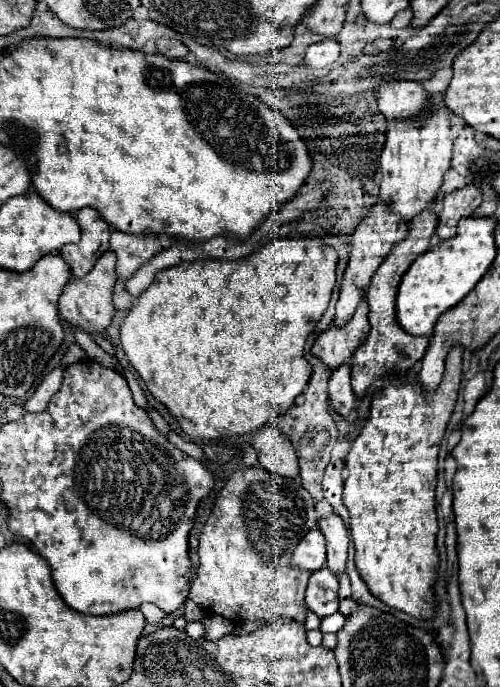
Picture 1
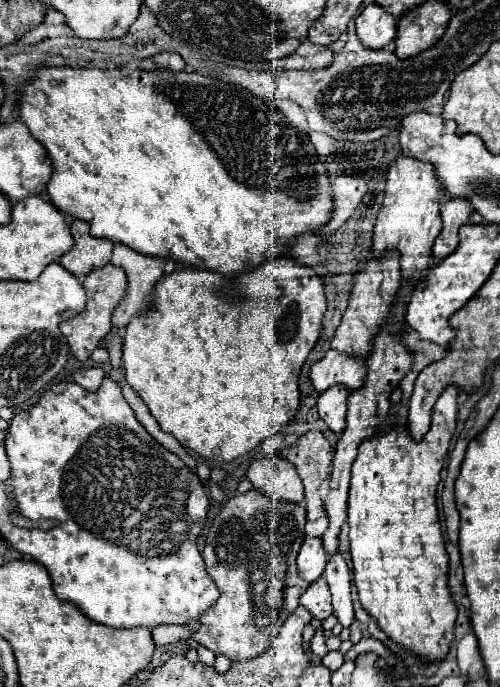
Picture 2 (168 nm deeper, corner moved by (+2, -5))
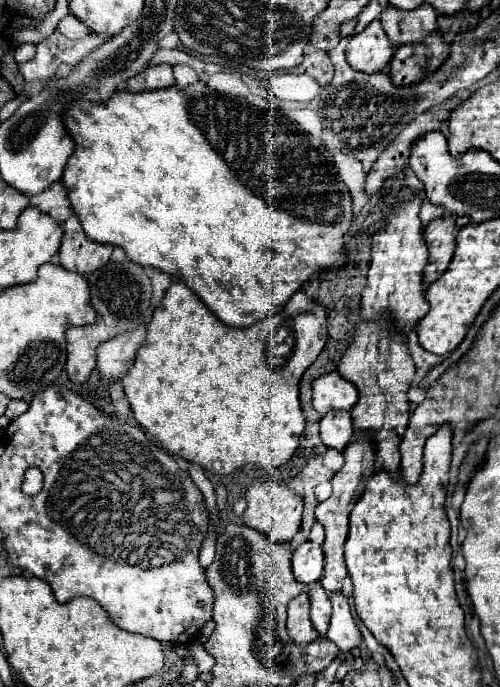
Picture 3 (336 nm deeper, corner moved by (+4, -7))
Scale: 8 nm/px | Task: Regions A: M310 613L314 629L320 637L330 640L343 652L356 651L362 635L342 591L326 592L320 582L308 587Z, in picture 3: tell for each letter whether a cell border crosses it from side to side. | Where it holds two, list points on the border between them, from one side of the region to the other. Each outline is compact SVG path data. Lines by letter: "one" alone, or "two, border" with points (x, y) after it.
A: two, border (329, 592), (328, 597), (332, 610), (324, 637)

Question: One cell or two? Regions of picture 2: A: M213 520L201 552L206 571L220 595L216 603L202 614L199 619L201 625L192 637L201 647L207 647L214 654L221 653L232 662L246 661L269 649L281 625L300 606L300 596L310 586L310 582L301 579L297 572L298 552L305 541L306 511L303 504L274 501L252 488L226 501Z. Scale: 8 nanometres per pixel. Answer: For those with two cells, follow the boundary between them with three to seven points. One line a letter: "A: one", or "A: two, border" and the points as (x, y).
A: one

